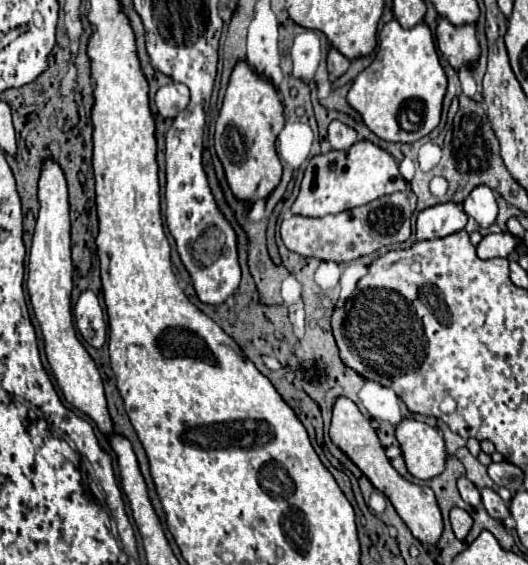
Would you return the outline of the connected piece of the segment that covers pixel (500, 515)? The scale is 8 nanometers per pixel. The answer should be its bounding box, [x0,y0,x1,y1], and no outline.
[480,488,510,520]

